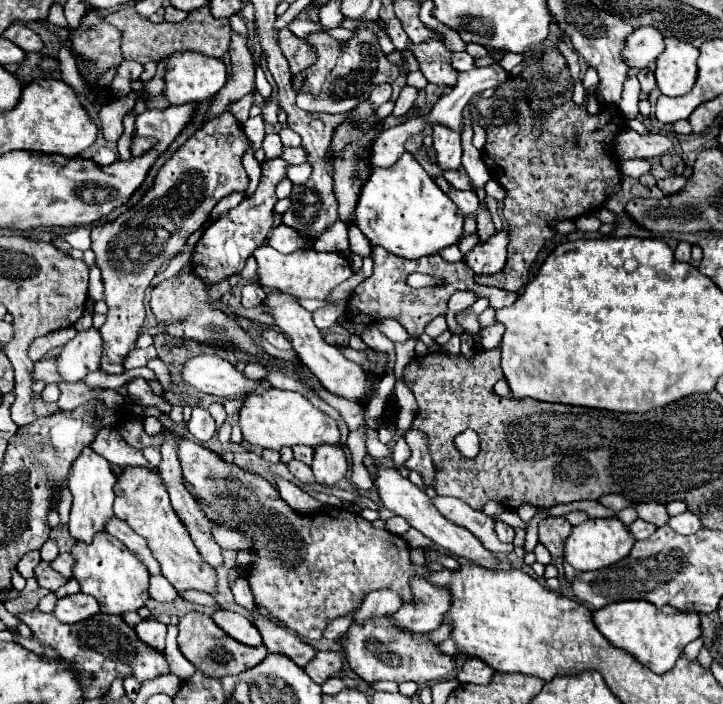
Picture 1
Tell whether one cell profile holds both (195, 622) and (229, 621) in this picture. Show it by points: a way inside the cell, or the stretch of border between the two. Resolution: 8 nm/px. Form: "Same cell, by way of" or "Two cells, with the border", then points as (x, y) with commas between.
Two cells, with the border (211, 616), (219, 628), (222, 628), (231, 638), (235, 638), (240, 643), (248, 644), (249, 646), (260, 646), (262, 643)

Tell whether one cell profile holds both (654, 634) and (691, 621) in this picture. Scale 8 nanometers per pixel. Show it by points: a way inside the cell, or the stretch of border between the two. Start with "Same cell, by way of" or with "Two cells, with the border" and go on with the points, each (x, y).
Same cell, by way of (672, 626)

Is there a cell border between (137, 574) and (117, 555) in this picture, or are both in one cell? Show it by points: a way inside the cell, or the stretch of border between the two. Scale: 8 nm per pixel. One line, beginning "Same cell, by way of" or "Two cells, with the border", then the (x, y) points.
Same cell, by way of (128, 567)

